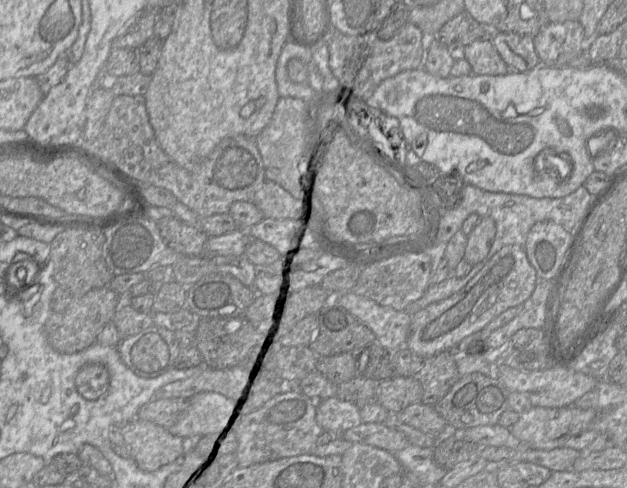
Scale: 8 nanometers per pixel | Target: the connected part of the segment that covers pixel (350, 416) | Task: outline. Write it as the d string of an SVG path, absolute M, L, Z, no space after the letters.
M337 396L317 401L316 420L324 431L335 437L342 437L347 430L362 423L360 407Z

